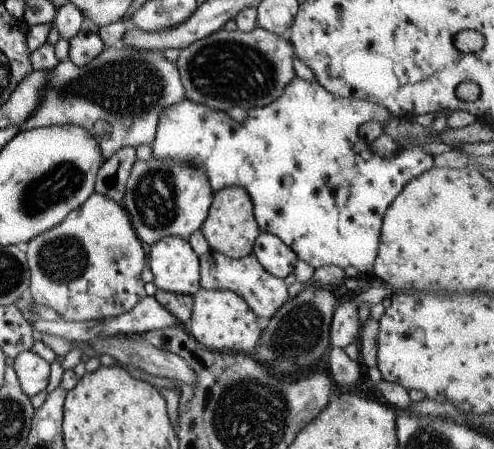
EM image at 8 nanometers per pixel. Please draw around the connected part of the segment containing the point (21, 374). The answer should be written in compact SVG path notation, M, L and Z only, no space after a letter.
M23 351L13 359L20 389L28 396L41 392L47 386L49 378L49 363L31 351Z

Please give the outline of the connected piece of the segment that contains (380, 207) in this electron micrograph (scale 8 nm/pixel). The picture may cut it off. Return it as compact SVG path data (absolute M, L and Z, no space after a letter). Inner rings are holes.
M291 78L283 94L271 104L246 111L243 122L231 120L223 111L182 100L159 114L155 138L150 145L158 161L177 166L199 166L212 192L239 186L249 195L252 213L260 232L275 235L299 260L313 268L334 264L342 270L353 267L359 274L371 272L376 255L384 210L409 180L434 166L425 148L403 147L391 158L381 158L371 152L369 143L358 134L361 124L382 122L385 108L373 102L355 98L339 98L329 94L316 81Z

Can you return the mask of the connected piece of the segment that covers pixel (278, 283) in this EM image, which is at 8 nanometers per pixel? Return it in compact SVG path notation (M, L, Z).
M209 248L198 257L198 275L199 284L205 290L230 290L238 294L262 322L271 318L289 299L283 279L269 274L252 253L234 259Z

